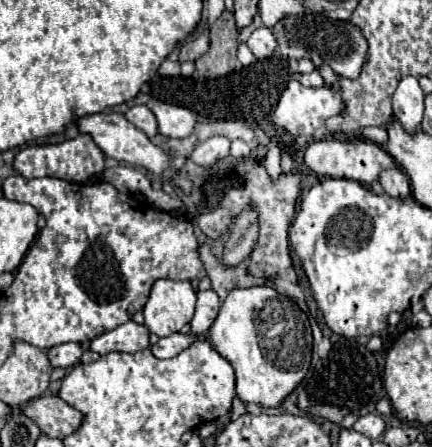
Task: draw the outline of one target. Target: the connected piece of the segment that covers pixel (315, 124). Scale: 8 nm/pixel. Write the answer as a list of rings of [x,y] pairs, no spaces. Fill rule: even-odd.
[[[289,81],[287,89],[283,91],[283,95],[279,97],[279,103],[275,107],[273,113],[273,123],[285,131],[289,131],[291,135],[301,135],[301,137],[313,137],[317,131],[321,131],[321,127],[325,125],[325,121],[333,115],[337,115],[343,109],[343,99],[341,95],[333,89],[333,87],[303,87],[299,81]]]

